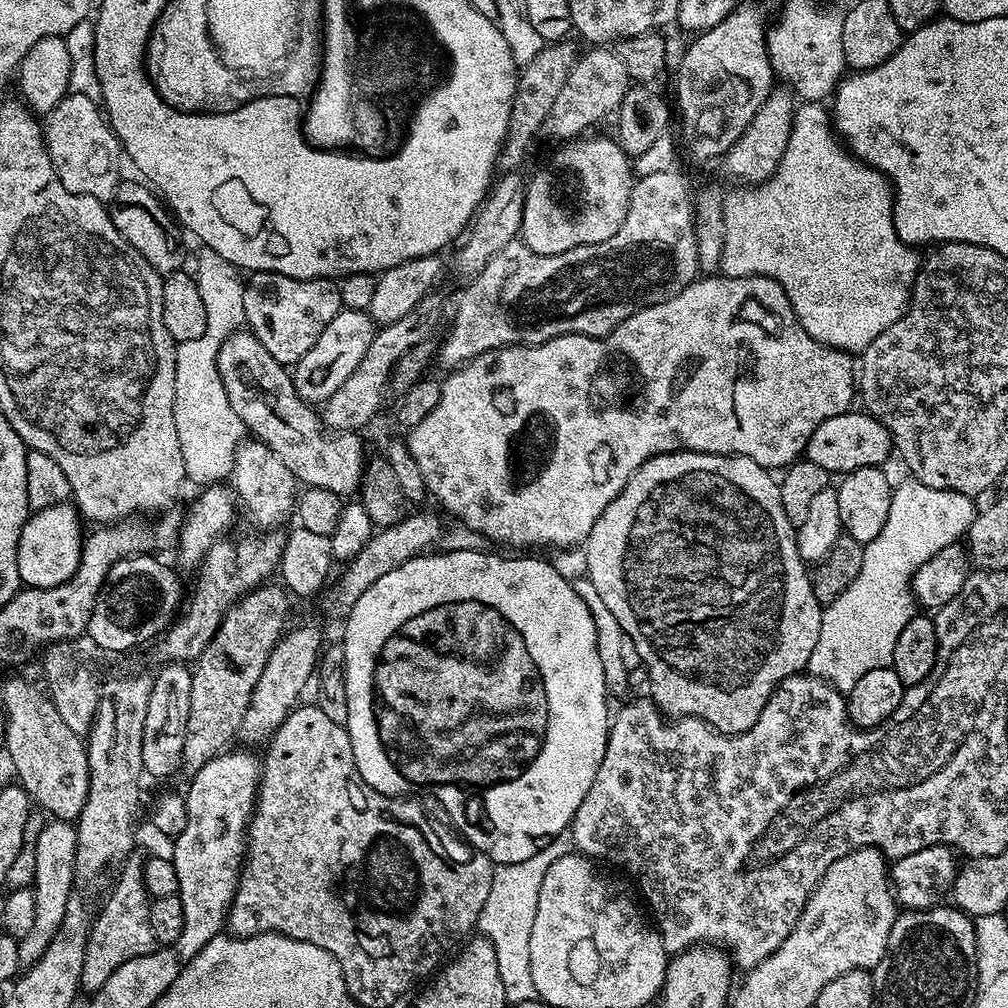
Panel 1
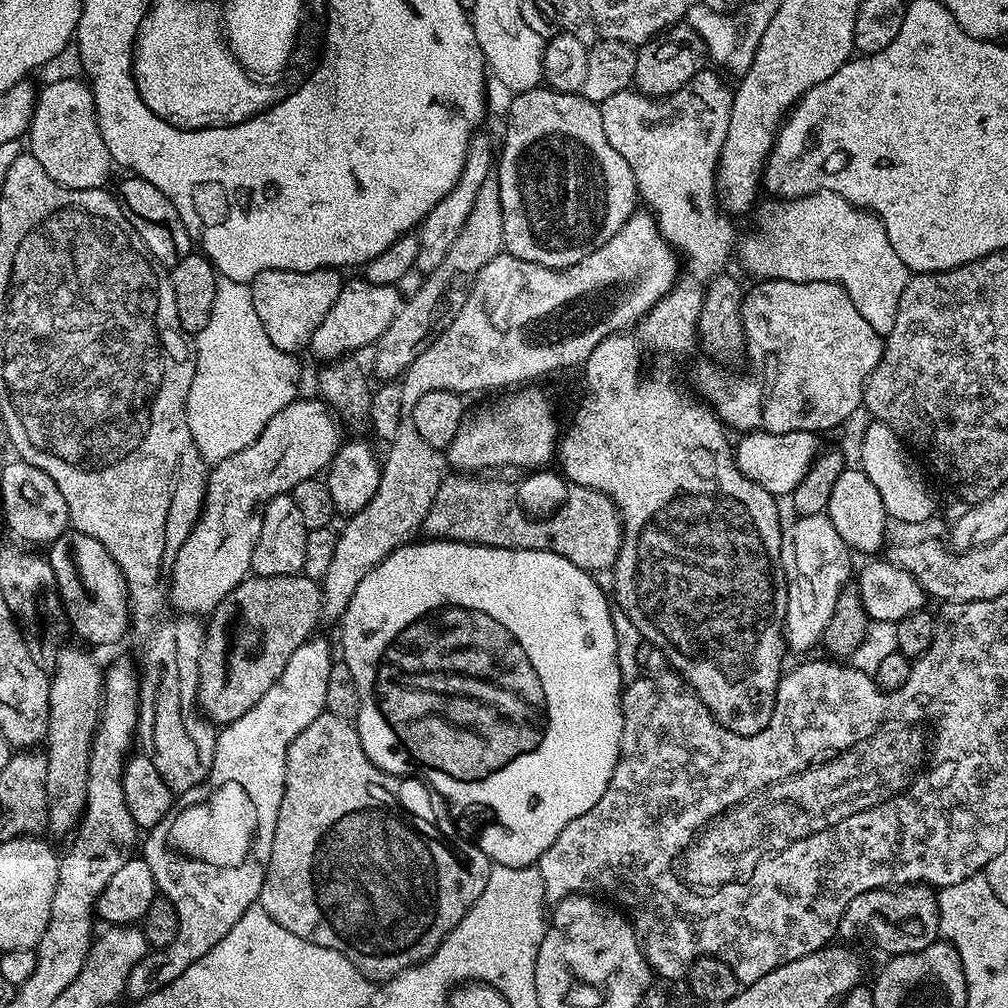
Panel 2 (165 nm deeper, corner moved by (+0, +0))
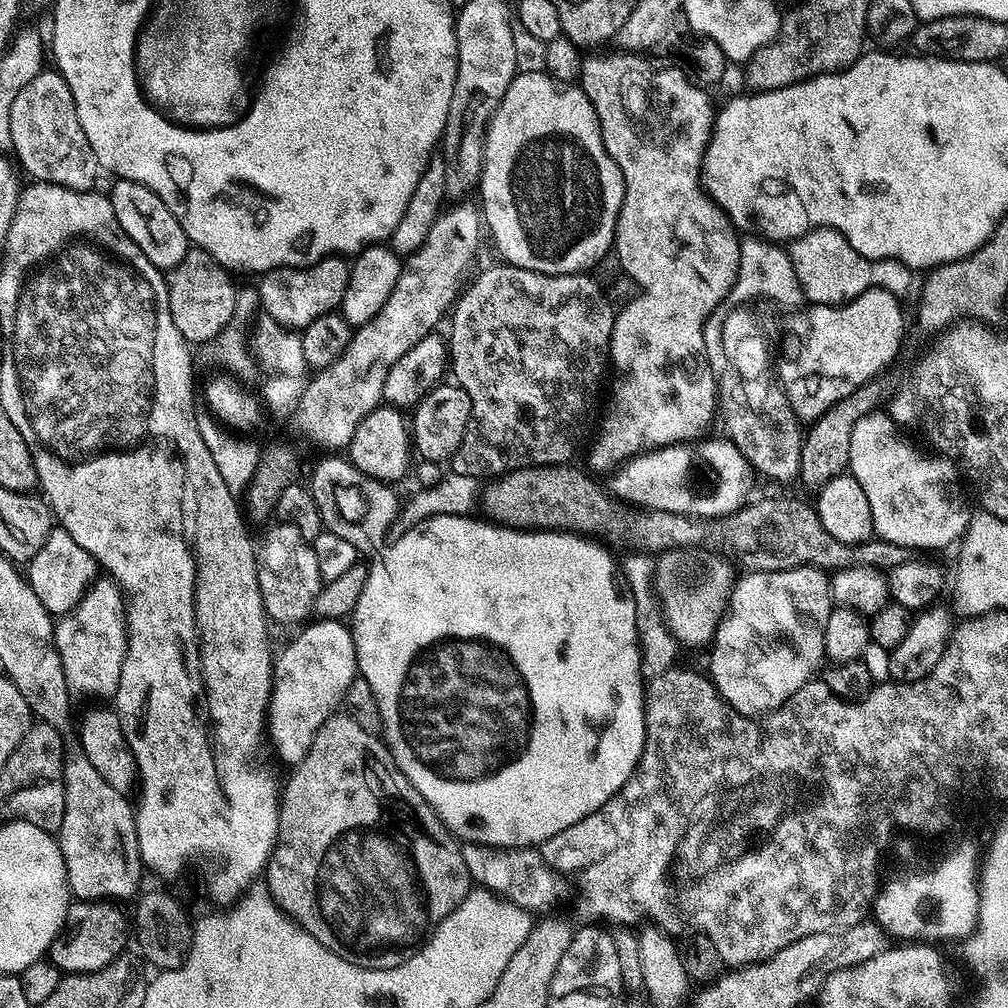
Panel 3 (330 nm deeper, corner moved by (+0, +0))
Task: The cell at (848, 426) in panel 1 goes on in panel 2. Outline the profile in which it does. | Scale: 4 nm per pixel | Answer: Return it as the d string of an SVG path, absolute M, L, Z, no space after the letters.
M761 430L741 435L739 439L740 441L735 441L734 444L738 470L746 478L750 478L755 484L766 489L771 496L777 498L791 497L798 482L802 482L806 470L810 470L810 466L822 451L821 437L815 432L774 434Z

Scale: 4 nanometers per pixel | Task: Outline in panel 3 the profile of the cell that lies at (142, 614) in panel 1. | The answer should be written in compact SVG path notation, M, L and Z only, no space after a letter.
M59 526L53 527L42 550L38 550L38 554L34 554L34 558L27 561L26 568L28 568L26 579L29 586L41 599L45 610L56 618L71 612L98 576L96 559L86 550L82 550L82 546L78 546L78 542L70 538L67 530Z

